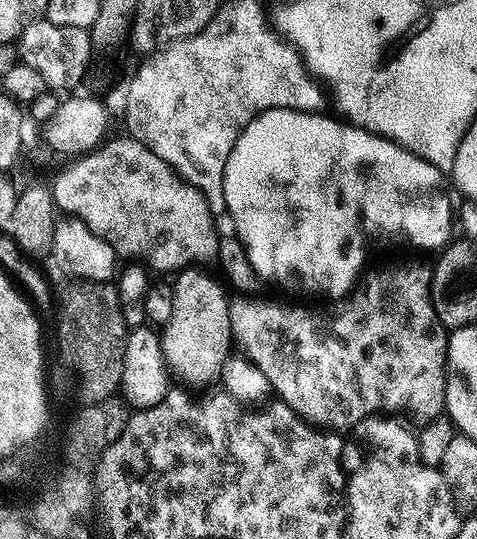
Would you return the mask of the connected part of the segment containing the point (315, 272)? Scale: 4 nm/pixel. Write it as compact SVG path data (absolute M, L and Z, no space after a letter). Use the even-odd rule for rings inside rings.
M277 108L266 110L249 120L242 132L237 136L237 144L233 144L233 152L229 152L229 160L225 164L225 204L226 213L231 214L231 222L235 237L245 244L245 252L249 252L249 260L260 280L267 278L271 282L283 282L287 290L295 294L316 294L319 300L338 300L346 298L355 289L364 273L367 262L367 245L370 242L404 242L407 246L420 246L423 250L439 252L452 241L453 206L447 195L447 186L443 183L444 171L433 170L395 170L395 147L397 143L382 138L353 126L338 117L330 118L327 114L319 114L302 108Z

